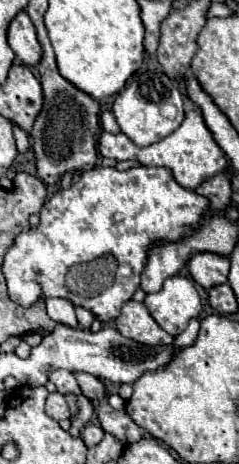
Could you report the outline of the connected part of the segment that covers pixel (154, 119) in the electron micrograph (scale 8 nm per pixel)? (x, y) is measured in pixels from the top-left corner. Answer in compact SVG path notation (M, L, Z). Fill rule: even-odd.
M146 57L142 67L130 77L126 87L116 95L112 113L122 129L124 135L128 135L138 147L152 145L160 141L162 137L170 135L180 127L184 121L184 107L182 107L182 93L178 87L178 81L166 77L162 73L162 67L154 57Z

